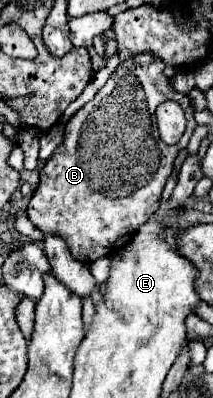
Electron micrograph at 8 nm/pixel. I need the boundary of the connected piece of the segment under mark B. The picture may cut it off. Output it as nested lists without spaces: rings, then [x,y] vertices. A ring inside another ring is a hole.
[[[139,54],[127,62],[121,62],[113,76],[107,80],[107,84],[95,94],[95,98],[71,116],[65,126],[63,142],[41,170],[39,186],[27,206],[29,220],[43,234],[59,234],[69,244],[71,256],[83,264],[115,254],[127,244],[127,240],[131,240],[131,236],[145,222],[145,218],[149,218],[159,208],[161,192],[167,176],[173,170],[173,162],[177,154],[189,144],[193,128],[197,126],[189,96],[177,94],[171,88],[169,80],[163,76],[163,68],[165,64],[151,54]],[[165,100],[181,104],[187,118],[187,130],[181,138],[181,144],[175,146],[165,144],[157,132],[155,110]]]

